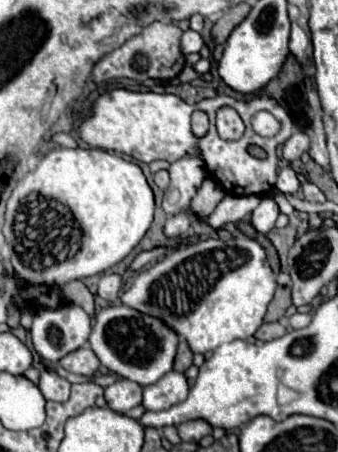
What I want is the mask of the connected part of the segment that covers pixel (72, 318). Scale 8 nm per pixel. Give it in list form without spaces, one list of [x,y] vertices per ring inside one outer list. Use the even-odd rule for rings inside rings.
[[[58,305],[54,309],[38,309],[34,315],[34,323],[30,327],[30,335],[32,335],[32,343],[36,353],[52,363],[58,363],[66,353],[72,353],[80,347],[84,347],[88,343],[90,337],[90,317],[88,313],[78,307],[78,305]]]

